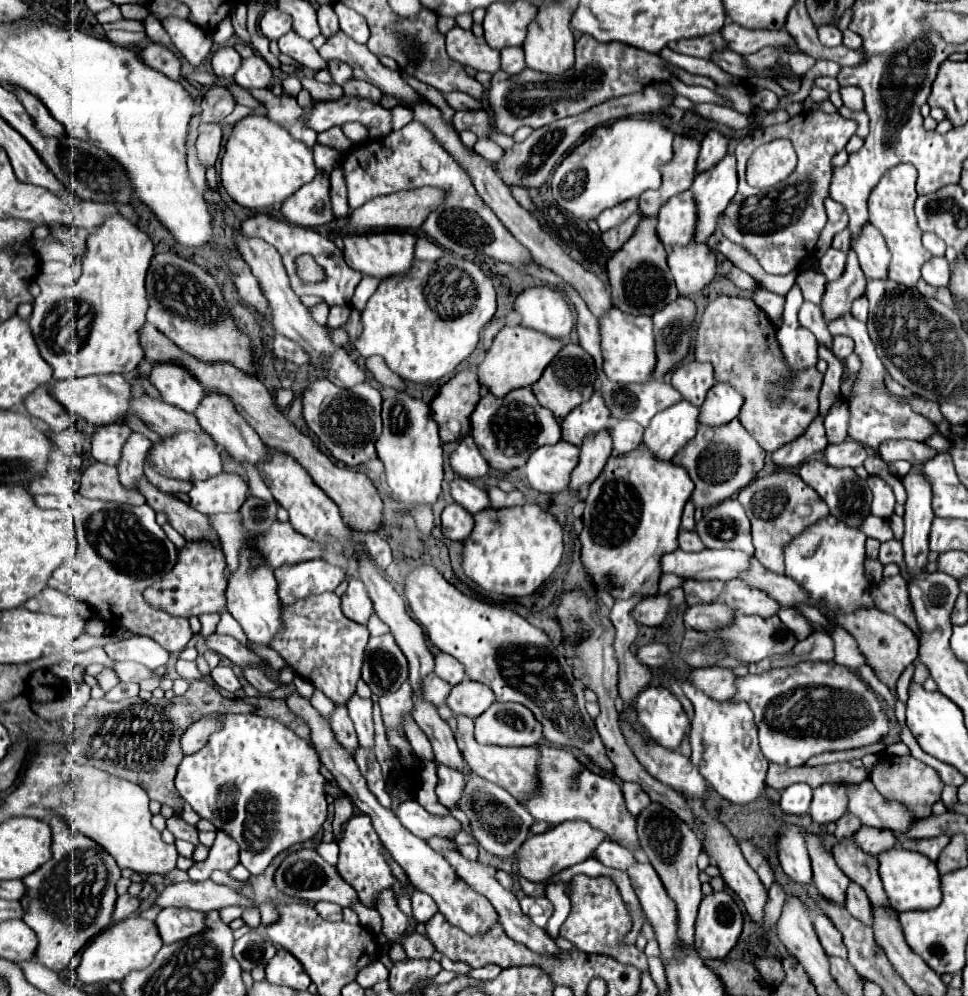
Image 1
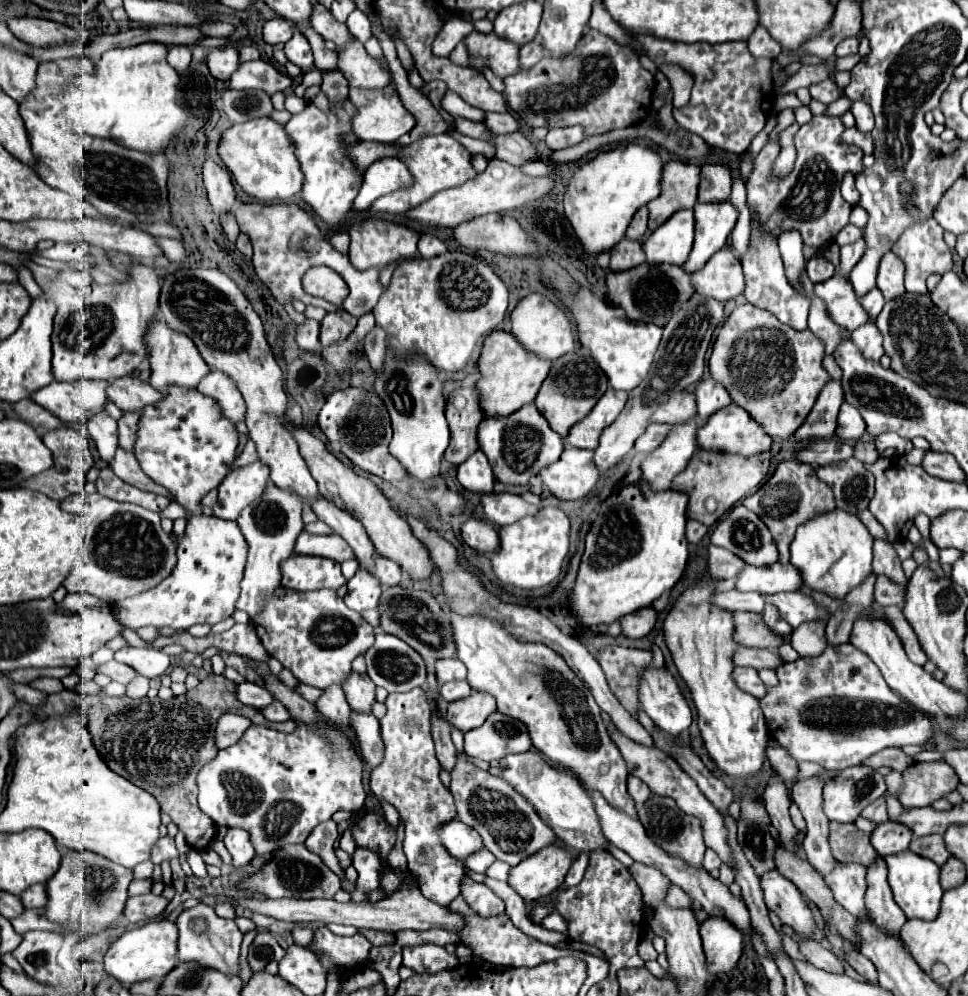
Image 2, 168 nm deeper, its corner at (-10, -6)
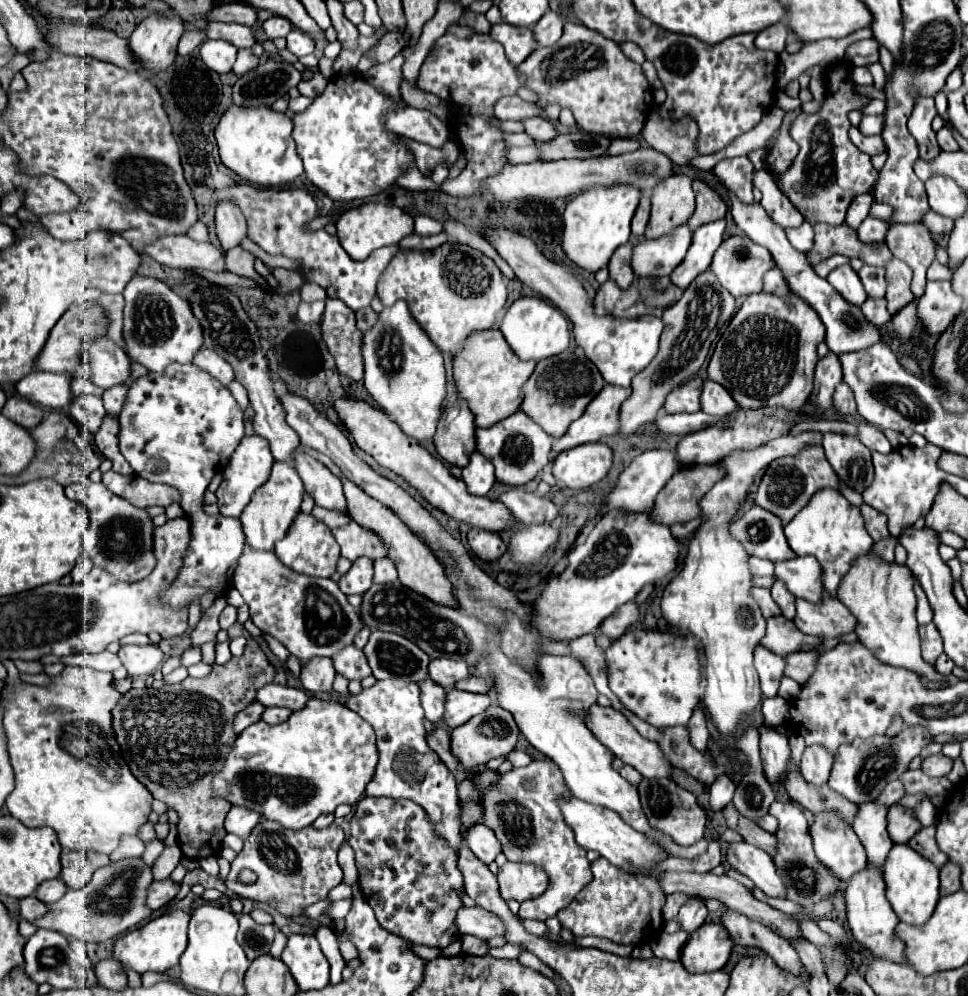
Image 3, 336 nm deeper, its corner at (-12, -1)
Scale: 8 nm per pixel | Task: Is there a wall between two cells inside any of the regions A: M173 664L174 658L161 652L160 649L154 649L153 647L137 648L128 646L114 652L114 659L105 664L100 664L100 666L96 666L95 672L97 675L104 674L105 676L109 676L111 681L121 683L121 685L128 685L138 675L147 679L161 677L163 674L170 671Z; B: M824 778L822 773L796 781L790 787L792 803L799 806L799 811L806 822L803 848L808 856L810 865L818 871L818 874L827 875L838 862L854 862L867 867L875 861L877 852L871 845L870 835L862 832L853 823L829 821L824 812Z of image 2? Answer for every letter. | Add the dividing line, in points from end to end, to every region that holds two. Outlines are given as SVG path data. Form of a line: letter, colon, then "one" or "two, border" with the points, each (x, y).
A: two, border (113, 659), (125, 663), (138, 674)
B: two, border (829, 821), (827, 841), (835, 861)

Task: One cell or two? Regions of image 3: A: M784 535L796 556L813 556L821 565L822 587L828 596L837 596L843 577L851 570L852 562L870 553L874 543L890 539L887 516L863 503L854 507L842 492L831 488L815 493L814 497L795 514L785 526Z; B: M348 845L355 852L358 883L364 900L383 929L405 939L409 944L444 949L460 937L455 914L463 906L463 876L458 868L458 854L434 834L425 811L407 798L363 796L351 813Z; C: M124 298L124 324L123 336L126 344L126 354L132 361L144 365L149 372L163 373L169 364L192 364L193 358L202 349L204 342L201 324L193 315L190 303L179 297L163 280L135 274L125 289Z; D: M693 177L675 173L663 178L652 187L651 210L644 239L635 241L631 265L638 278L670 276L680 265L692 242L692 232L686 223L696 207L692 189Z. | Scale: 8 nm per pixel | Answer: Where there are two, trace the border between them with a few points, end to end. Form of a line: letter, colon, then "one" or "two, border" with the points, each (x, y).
A: two, border (860, 508), (866, 532), (874, 542)
B: one
C: one
D: two, border (685, 222), (656, 238), (644, 239)

